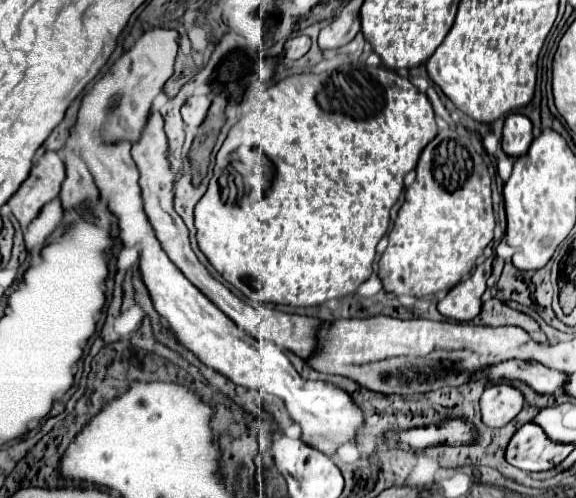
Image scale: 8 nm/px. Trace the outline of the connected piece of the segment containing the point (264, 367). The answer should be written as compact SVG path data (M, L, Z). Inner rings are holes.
M100 138L92 140L92 150L84 156L86 164L72 154L70 148L64 150L66 164L66 180L62 184L60 202L64 210L76 210L80 204L94 208L98 200L98 190L102 200L112 216L118 220L118 238L124 248L138 246L140 250L140 276L144 286L148 288L154 310L170 324L170 330L176 334L178 342L184 344L206 366L226 376L230 382L244 386L248 390L268 392L280 396L286 402L290 418L300 424L302 440L312 444L316 450L324 454L334 454L338 446L356 438L358 428L364 422L362 410L352 402L348 392L328 384L328 382L308 382L300 378L294 370L286 354L272 342L256 340L241 331L232 320L226 318L222 310L218 310L190 280L172 264L172 260L162 250L154 230L142 208L142 190L138 184L140 172L130 156L130 144L104 144ZM94 176L94 180L92 180ZM98 186L98 188L96 188Z

